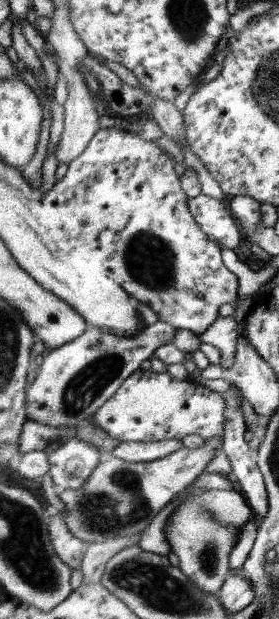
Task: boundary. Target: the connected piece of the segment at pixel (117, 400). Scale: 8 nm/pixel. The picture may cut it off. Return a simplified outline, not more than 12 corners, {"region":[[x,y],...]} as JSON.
{"region":[[147,366],[93,413],[119,441],[223,435],[223,395]]}

